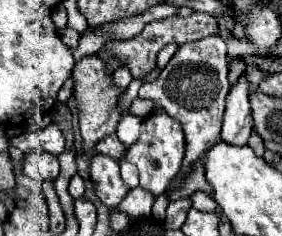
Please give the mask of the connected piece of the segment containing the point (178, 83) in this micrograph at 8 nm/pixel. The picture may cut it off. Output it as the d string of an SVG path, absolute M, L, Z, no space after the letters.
M216 36L202 38L198 42L180 46L176 50L176 54L170 58L170 62L166 64L166 68L160 72L160 76L150 84L142 84L138 98L152 100L154 106L160 106L164 112L168 112L170 118L180 122L184 136L186 136L186 154L184 154L180 174L170 182L170 186L160 196L156 196L156 202L152 206L154 218L164 220L164 212L170 202L170 198L168 198L170 192L184 184L194 162L198 162L200 156L204 156L204 150L208 150L208 144L216 142L216 138L220 136L224 98L226 98L228 90L230 90L230 82L228 82L226 42Z

